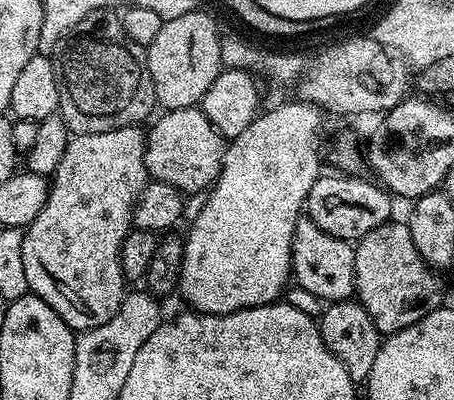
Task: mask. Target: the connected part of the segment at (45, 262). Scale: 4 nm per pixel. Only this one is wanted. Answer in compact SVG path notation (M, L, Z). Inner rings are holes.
M140 126L120 127L114 131L107 133L91 133L90 135L73 135L67 145L67 151L63 153L63 161L59 161L59 169L51 177L51 186L49 196L43 205L43 209L39 209L39 217L35 217L35 221L31 221L28 227L24 228L21 239L21 271L25 274L25 283L32 294L38 295L43 301L47 301L47 305L51 305L51 309L55 309L55 313L59 313L59 317L73 328L74 332L89 331L97 326L103 325L107 321L111 321L117 310L120 309L121 302L124 301L127 294L127 280L123 269L121 268L121 246L125 240L125 236L131 230L131 216L133 207L137 203L137 198L142 189L145 188L147 182L147 172L145 170L145 137L146 132Z

